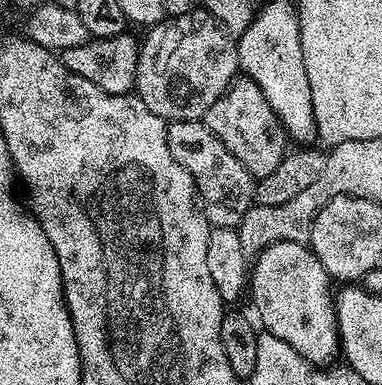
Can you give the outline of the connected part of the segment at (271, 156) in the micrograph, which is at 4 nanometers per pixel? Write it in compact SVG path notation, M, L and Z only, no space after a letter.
M239 75L226 89L226 93L216 102L212 102L212 106L205 114L204 123L256 178L272 174L272 170L280 166L288 151L288 137L282 129L280 118L276 118L276 110L268 106L264 90L260 90L256 82L252 82L244 75Z

